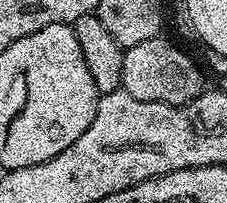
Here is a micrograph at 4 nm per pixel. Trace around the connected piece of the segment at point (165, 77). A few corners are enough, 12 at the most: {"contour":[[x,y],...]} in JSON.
{"contour":[[164,35],[124,49],[121,88],[143,102],[190,104],[197,64]]}

